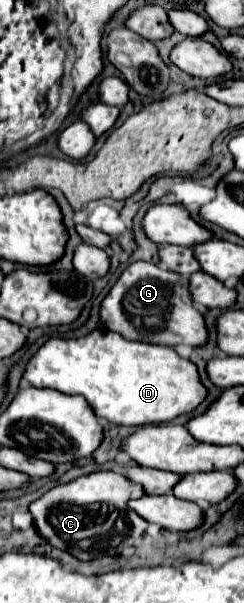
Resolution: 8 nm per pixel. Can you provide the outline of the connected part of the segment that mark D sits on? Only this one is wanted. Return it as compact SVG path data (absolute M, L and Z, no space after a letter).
M95 330L77 340L47 340L27 364L23 378L35 388L81 394L99 418L119 426L161 424L193 412L207 398L207 388L191 360L181 358L173 348L123 340L111 330Z

